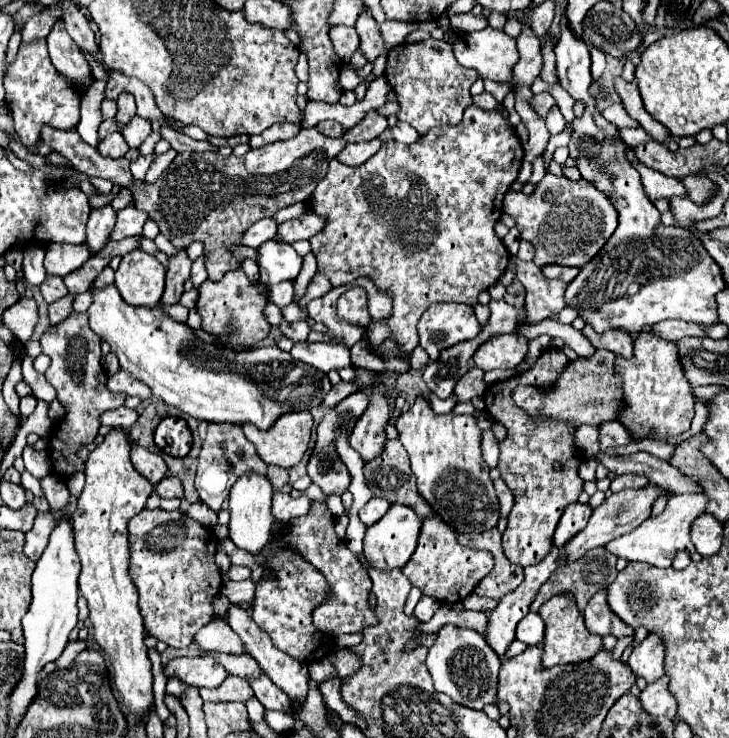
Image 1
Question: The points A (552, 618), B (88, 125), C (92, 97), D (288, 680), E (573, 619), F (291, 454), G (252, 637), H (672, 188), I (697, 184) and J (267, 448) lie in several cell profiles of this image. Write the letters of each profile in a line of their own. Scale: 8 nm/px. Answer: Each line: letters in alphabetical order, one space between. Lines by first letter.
A E
B C
D G
F J
H
I

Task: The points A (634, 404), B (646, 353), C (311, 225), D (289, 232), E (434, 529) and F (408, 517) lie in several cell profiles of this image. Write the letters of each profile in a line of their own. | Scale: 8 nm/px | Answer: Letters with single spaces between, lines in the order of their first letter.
A B
C D
E
F

